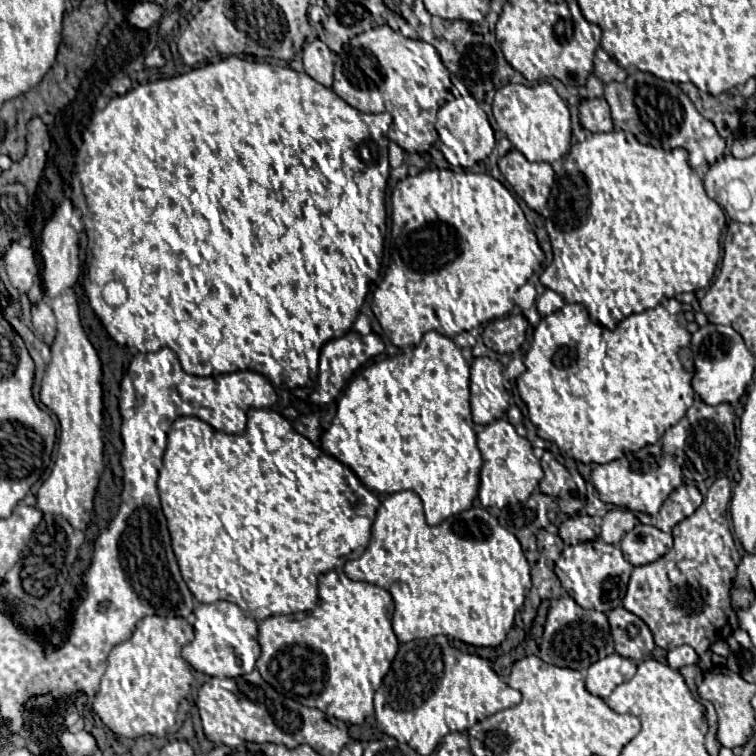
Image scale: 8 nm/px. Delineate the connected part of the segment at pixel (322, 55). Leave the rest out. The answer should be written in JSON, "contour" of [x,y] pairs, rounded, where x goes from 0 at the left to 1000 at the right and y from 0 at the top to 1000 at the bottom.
{"contour":[[[414,53],[409,61],[403,61],[401,87],[403,87],[403,95],[414,106],[438,116],[438,111],[440,111],[440,79],[438,79],[438,69],[433,66],[433,61],[425,53]]]}

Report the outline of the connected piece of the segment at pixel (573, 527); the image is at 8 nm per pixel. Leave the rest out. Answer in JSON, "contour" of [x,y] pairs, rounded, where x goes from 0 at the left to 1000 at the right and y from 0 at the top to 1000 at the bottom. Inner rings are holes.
{"contour":[[[782,683],[750,685],[750,688],[739,696],[739,709],[745,712],[747,720],[766,720],[766,717],[787,714],[787,712],[790,712],[787,690],[784,690]]]}

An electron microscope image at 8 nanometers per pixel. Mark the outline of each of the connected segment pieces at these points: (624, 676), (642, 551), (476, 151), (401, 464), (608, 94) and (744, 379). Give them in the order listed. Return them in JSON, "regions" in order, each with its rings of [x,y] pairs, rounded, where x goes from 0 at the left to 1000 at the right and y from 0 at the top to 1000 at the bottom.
{"regions":[[[[816,862],[782,878],[776,886],[776,913],[792,923],[806,923],[808,915],[840,894],[843,878]]],[[[843,693],[840,701],[829,704],[821,728],[824,735],[837,746],[837,749],[851,749],[858,743],[866,743],[874,738],[890,722],[888,705],[880,705],[864,696]]],[[[610,127],[599,135],[591,135],[583,143],[581,156],[591,172],[612,188],[623,212],[636,214],[649,204],[655,193],[652,169],[644,159],[644,151],[623,127]]],[[[565,439],[560,444],[560,450],[546,458],[541,466],[530,466],[525,471],[517,471],[517,474],[509,474],[504,479],[496,479],[496,481],[488,481],[488,484],[480,484],[475,489],[475,495],[470,495],[470,500],[459,508],[454,524],[448,526],[446,532],[446,548],[438,558],[438,566],[425,577],[425,593],[438,601],[440,606],[446,606],[448,611],[454,611],[456,616],[462,616],[472,632],[488,643],[488,648],[499,648],[504,653],[522,653],[522,651],[530,651],[530,648],[546,648],[554,653],[554,659],[560,661],[562,667],[562,683],[565,683],[565,693],[567,696],[578,696],[583,693],[589,685],[599,683],[599,680],[607,680],[618,672],[623,672],[628,656],[631,656],[631,646],[634,646],[634,622],[636,622],[636,601],[634,601],[634,593],[631,593],[631,582],[628,582],[628,561],[626,561],[626,553],[623,553],[623,537],[620,537],[620,484],[610,468],[610,463],[604,460],[604,455],[581,442],[581,439]]],[[[837,95],[827,108],[800,111],[800,132],[808,140],[811,164],[845,183],[845,188],[888,198],[906,196],[911,201],[911,217],[919,225],[930,225],[959,198],[959,185],[948,177],[943,161],[930,156],[917,135],[890,108],[877,108],[864,98]]],[[[935,429],[917,442],[914,463],[919,476],[917,497],[919,521],[925,521],[925,526],[940,537],[948,537],[954,532],[972,534],[985,521],[999,492],[999,474],[988,463],[980,442],[975,442],[967,431]]]]}

